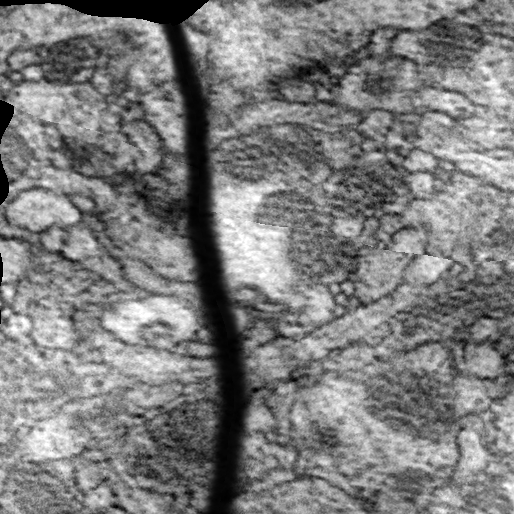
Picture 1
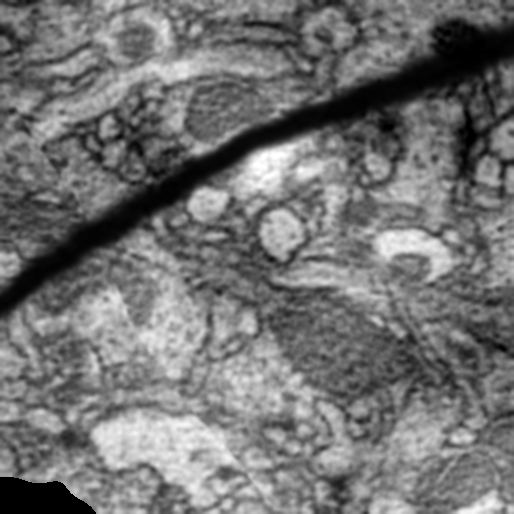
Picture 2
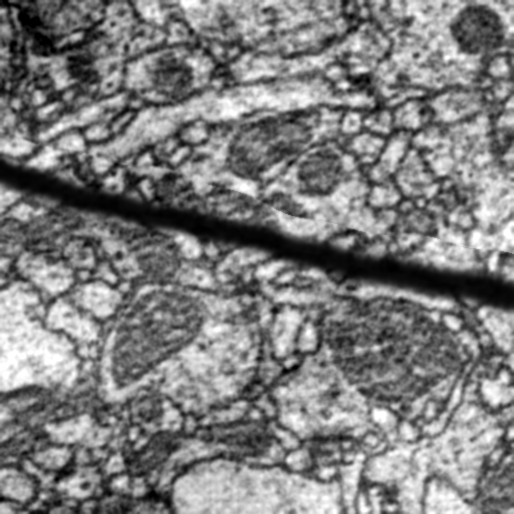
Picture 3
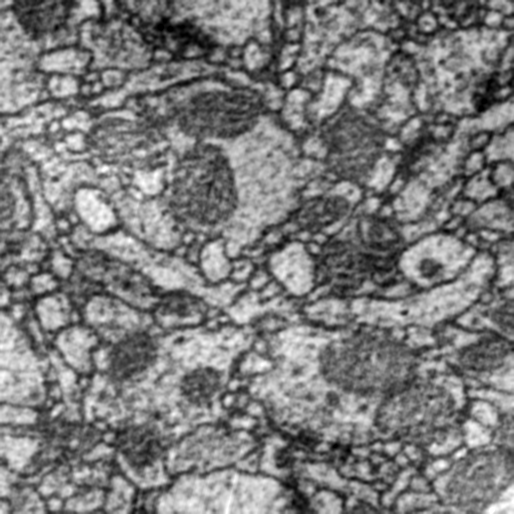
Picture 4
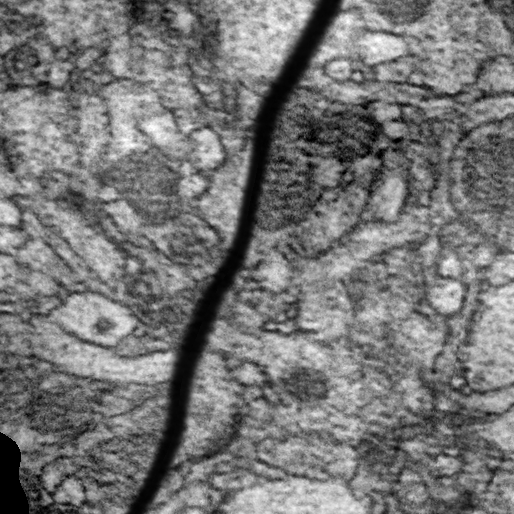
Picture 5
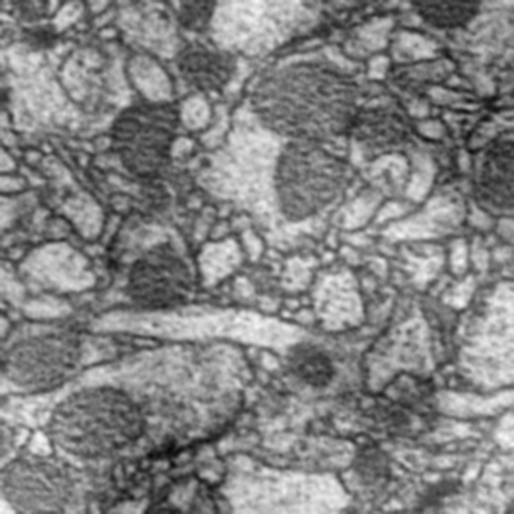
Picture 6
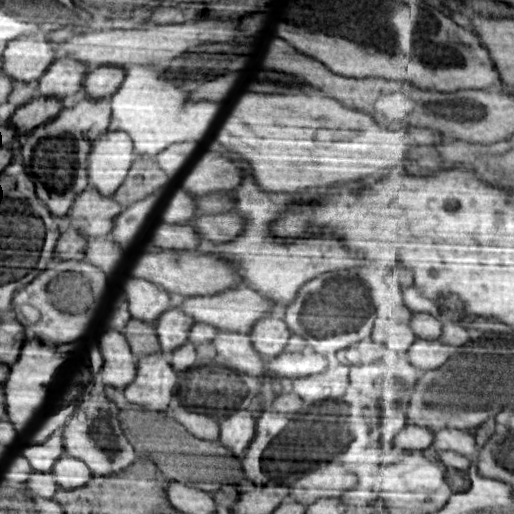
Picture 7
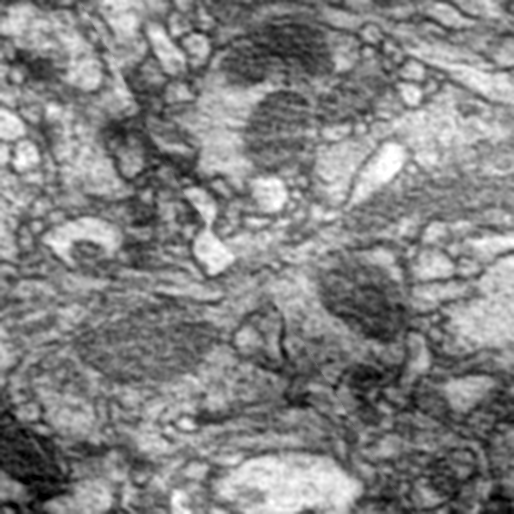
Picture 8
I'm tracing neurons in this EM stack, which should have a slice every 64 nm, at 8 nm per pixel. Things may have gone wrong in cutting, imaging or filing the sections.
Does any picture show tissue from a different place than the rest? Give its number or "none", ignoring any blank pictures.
7

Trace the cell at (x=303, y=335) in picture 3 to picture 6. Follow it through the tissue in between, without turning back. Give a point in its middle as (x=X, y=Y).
(x=271, y=363)

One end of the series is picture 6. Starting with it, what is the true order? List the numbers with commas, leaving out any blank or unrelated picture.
6, 5, 4, 1, 8, 2, 3

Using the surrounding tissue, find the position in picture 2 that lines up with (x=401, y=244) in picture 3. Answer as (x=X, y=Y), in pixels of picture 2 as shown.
(x=372, y=178)

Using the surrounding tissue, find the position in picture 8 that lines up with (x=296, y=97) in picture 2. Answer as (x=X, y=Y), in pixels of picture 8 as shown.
(x=230, y=21)

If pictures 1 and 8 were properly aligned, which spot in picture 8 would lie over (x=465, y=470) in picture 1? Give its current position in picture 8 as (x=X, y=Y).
(x=410, y=371)

